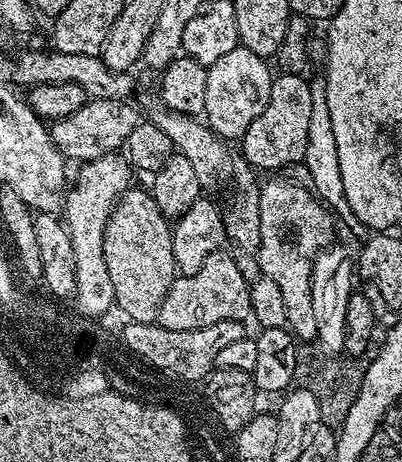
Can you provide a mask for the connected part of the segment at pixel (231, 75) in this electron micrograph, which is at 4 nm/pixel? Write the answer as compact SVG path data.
M239 46L230 49L230 53L225 53L207 69L206 105L203 118L221 139L243 140L246 129L254 125L254 120L262 114L262 109L266 109L266 101L270 101L274 71L269 60L258 57L258 53L250 53L250 49Z

